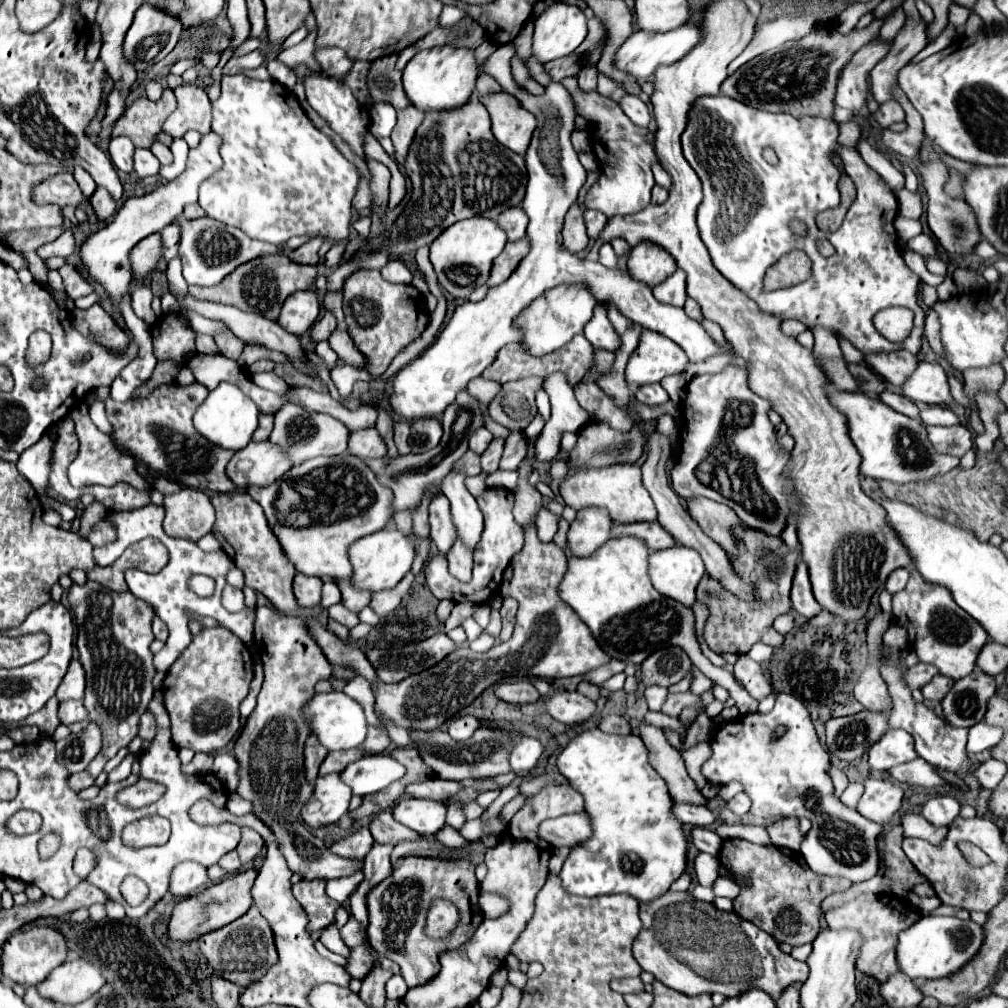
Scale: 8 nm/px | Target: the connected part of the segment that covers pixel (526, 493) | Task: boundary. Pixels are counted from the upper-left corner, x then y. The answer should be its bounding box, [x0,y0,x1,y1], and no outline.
[513,482,543,526]

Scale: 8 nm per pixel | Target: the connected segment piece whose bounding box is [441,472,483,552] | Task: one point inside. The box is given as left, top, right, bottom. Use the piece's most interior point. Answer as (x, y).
(468, 521)

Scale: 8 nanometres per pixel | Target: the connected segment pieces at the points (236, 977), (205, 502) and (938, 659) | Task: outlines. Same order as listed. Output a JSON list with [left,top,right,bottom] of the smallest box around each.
[[199,906,277,988],[163,488,215,542],[893,570,987,680]]

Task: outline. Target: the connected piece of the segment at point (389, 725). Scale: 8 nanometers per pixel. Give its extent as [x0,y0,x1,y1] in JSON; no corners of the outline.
[385,720,411,746]

